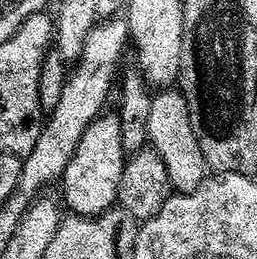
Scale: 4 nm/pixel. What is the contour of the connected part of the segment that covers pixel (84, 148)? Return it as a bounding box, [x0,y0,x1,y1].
[62,111,126,217]

